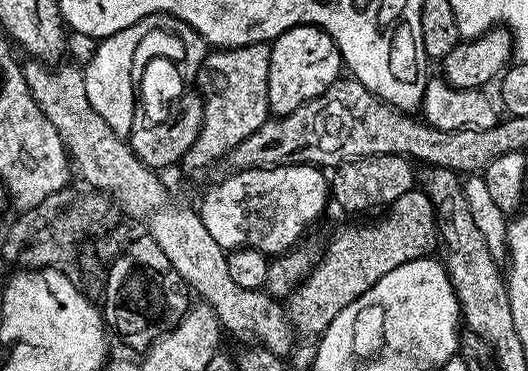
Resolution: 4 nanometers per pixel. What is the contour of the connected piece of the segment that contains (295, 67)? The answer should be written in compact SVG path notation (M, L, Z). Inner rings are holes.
M301 25L283 31L270 43L270 77L268 78L268 109L279 117L294 113L306 101L318 97L342 75L340 50L320 27Z

